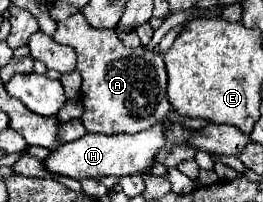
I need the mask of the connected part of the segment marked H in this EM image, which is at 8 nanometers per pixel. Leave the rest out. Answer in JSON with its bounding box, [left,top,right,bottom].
[43,123,171,179]

